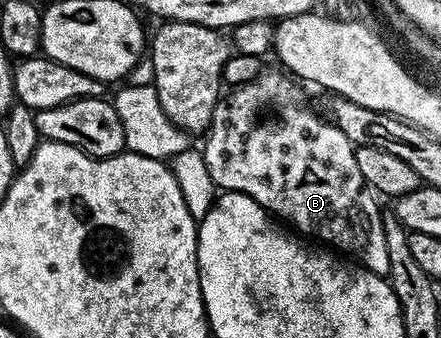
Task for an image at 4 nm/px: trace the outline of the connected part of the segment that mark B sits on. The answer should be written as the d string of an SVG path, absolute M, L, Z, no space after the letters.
M262 69L250 83L234 86L230 95L229 92L222 94L213 107L209 130L204 136L203 154L207 169L211 169L214 188L222 192L238 191L251 197L270 215L284 221L302 236L312 237L336 249L371 273L388 276L383 211L377 208L379 199L373 188L366 183L363 173L359 173L355 144L337 128L336 123L312 115L301 104L298 80L284 70L276 70Z

